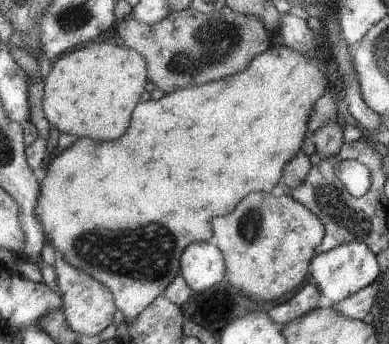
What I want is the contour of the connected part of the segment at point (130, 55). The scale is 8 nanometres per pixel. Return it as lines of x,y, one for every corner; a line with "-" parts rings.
91,43
59,56
50,74
44,78
44,116
60,133
93,140
118,140
130,124
130,114
140,102
146,86
146,60
133,49
114,44

